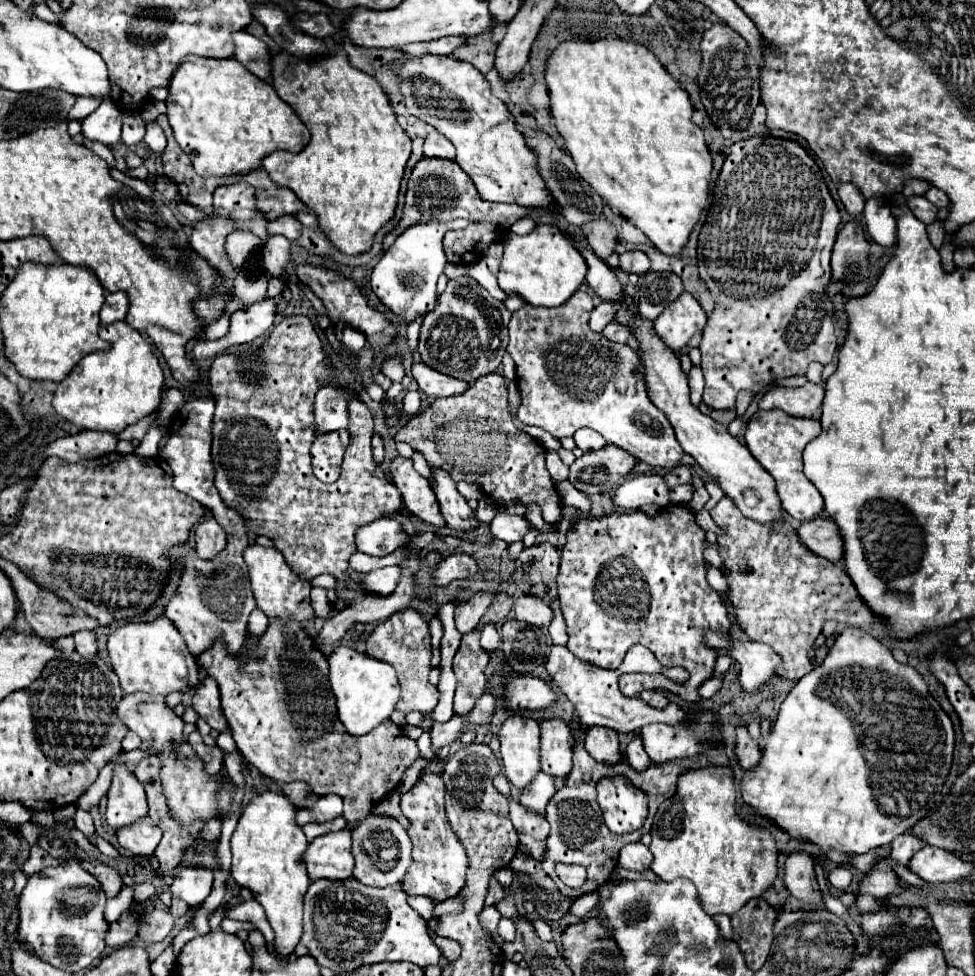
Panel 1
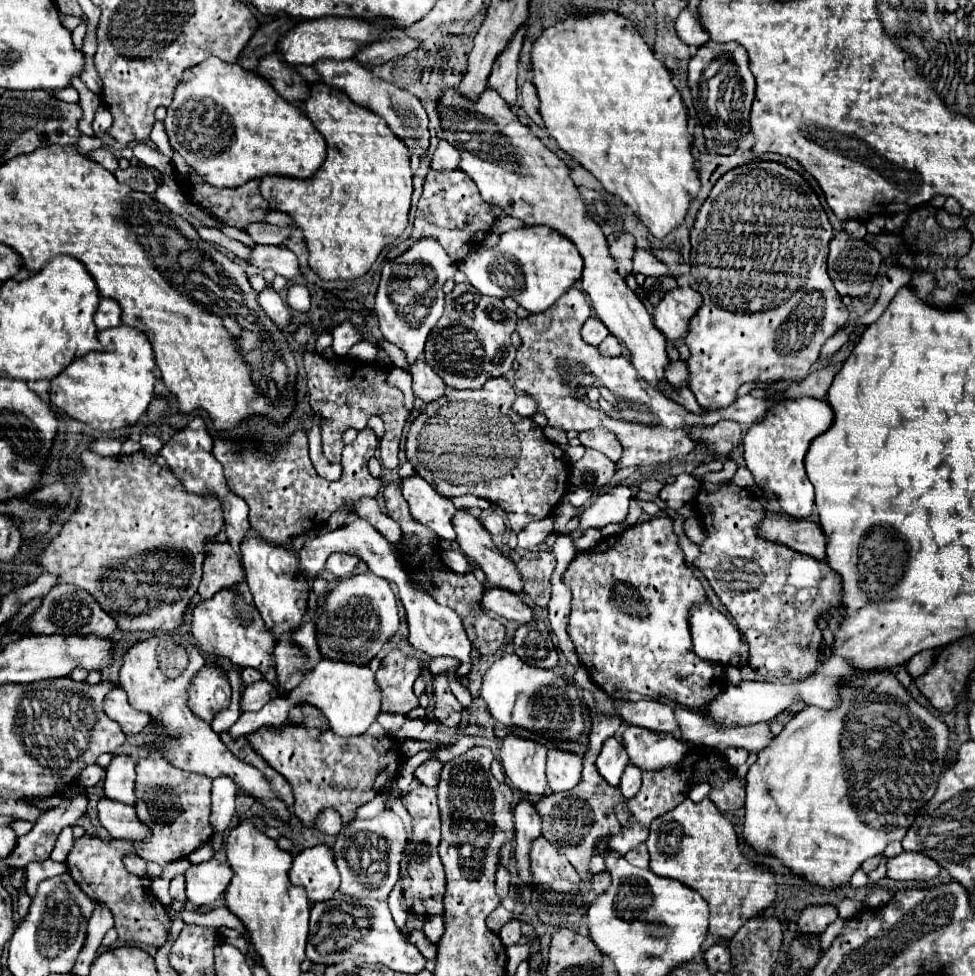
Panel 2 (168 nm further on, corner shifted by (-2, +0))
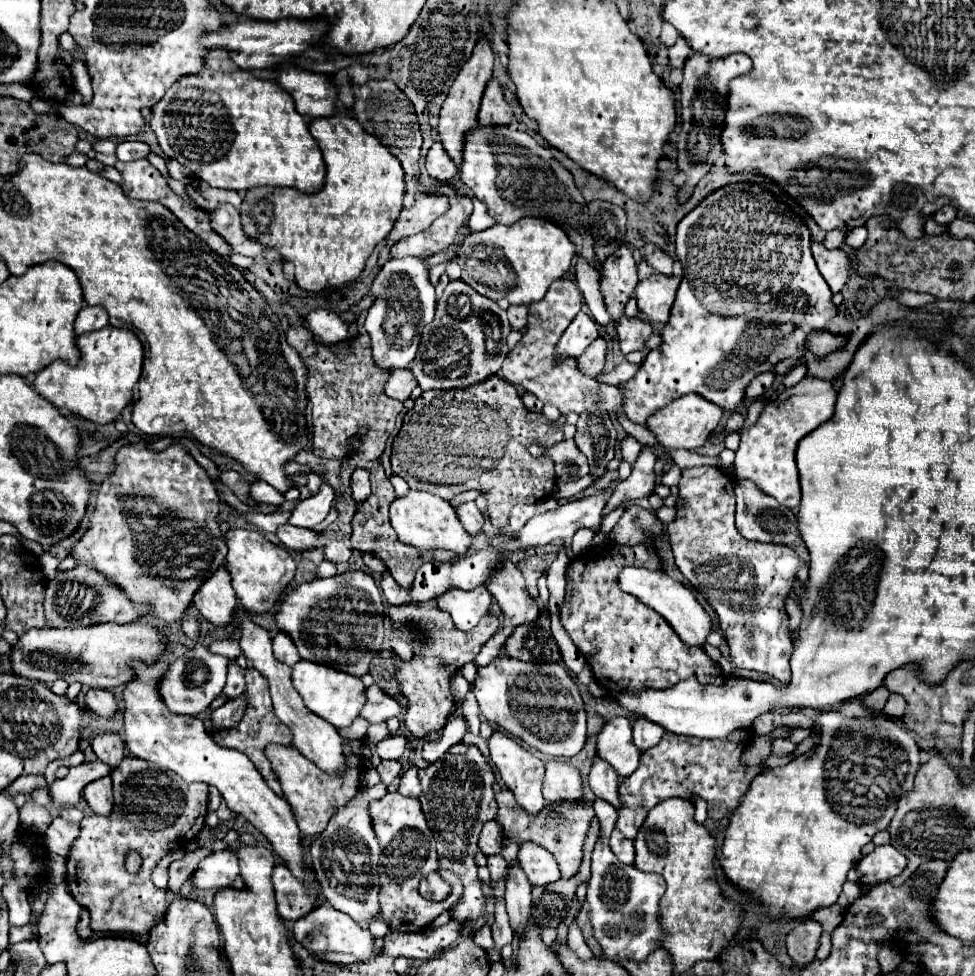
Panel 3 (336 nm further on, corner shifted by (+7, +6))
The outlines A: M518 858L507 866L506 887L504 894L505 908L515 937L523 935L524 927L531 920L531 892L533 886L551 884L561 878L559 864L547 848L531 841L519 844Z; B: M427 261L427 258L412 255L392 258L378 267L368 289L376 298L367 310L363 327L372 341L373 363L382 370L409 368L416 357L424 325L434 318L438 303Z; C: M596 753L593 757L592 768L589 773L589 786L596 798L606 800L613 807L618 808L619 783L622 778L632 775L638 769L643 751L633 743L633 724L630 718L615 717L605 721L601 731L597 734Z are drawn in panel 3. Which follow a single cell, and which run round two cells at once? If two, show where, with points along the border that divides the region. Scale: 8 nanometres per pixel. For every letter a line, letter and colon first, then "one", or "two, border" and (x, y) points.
A: two, border (517, 858), (519, 866), (533, 885)
B: one
C: two, border (596, 755), (605, 759), (621, 778)

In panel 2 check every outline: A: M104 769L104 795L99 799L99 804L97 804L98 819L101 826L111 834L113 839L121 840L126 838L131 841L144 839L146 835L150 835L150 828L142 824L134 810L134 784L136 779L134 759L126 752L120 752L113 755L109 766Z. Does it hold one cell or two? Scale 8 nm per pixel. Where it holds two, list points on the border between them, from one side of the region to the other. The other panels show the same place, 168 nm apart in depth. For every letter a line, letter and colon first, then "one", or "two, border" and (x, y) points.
A: two, border (104, 795), (119, 801), (133, 805)

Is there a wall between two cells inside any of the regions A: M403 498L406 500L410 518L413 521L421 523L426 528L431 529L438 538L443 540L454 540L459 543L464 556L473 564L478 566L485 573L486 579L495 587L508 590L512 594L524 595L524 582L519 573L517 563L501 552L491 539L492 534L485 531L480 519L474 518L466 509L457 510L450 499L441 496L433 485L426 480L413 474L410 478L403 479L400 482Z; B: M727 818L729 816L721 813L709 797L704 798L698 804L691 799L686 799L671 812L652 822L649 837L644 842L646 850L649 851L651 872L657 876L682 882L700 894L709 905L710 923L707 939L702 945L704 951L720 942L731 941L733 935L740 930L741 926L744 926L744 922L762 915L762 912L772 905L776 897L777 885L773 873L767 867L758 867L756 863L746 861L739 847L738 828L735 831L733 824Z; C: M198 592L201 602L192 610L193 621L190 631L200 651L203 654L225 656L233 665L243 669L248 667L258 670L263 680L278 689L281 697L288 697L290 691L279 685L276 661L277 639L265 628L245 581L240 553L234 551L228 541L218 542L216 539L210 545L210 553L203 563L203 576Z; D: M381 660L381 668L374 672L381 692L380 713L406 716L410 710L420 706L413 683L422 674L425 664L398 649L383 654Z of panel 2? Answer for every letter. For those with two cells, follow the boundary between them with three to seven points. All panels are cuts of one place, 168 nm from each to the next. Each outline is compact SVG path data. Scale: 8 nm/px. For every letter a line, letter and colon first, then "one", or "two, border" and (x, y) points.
A: two, border (457, 510), (453, 517), (456, 539)
B: one
C: two, border (244, 581), (233, 588), (223, 589), (207, 600), (201, 601)
D: one

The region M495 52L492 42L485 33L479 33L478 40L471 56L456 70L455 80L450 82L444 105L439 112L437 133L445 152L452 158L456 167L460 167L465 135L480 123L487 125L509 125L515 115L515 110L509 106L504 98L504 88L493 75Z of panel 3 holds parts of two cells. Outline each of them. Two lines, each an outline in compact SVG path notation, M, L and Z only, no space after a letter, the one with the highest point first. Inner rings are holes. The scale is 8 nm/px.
M480 32L471 56L457 68L455 80L450 82L447 89L444 105L439 112L437 133L440 134L444 151L448 152L453 163L456 163L456 167L460 167L462 161L465 135L477 126L481 98L493 75L494 62L495 52L493 52L492 42L485 33Z
M491 77L481 98L478 111L478 123L487 125L509 125L515 115L515 110L504 98L504 88L496 78Z

